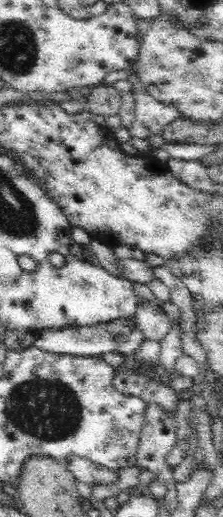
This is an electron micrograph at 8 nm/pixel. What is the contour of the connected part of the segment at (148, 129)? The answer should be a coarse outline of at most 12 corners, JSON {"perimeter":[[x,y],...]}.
{"perimeter":[[140,84],[131,92],[134,139],[156,136],[179,118],[174,107],[155,100]]}

